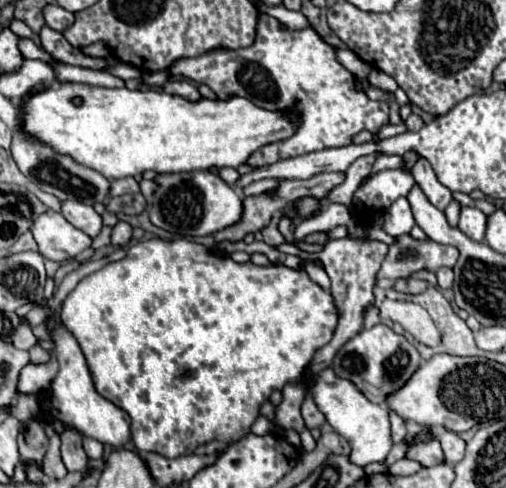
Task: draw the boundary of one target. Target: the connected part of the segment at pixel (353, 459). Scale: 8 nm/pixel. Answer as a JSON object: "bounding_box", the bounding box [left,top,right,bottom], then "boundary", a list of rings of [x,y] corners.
{"bounding_box":[307,366,391,466],"boundary":[[[331,366],[325,368],[319,374],[311,376],[313,384],[309,384],[307,396],[313,398],[313,402],[317,404],[317,408],[325,414],[327,422],[349,440],[351,444],[351,454],[349,454],[349,462],[355,466],[367,466],[371,462],[381,462],[387,458],[389,450],[391,450],[391,426],[389,426],[389,410],[383,404],[373,404],[369,402],[363,394],[359,394],[359,390],[355,390],[355,386],[351,386],[351,382],[339,378]]]}

